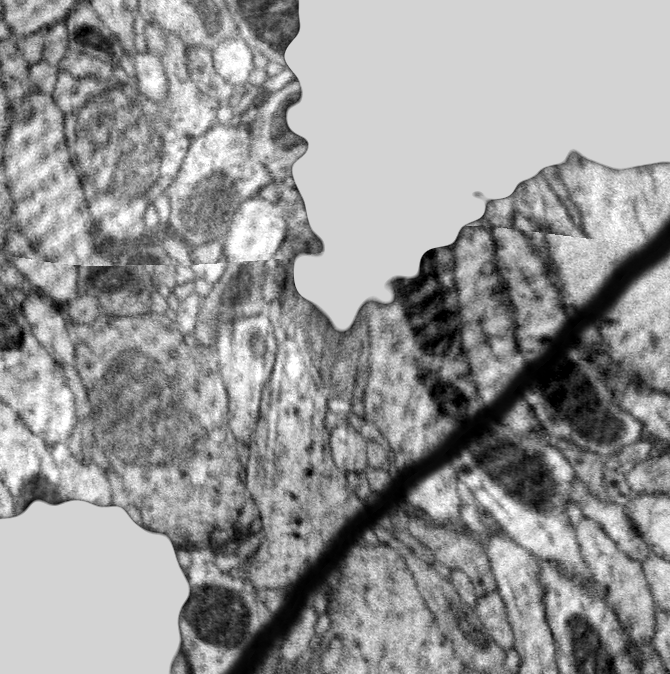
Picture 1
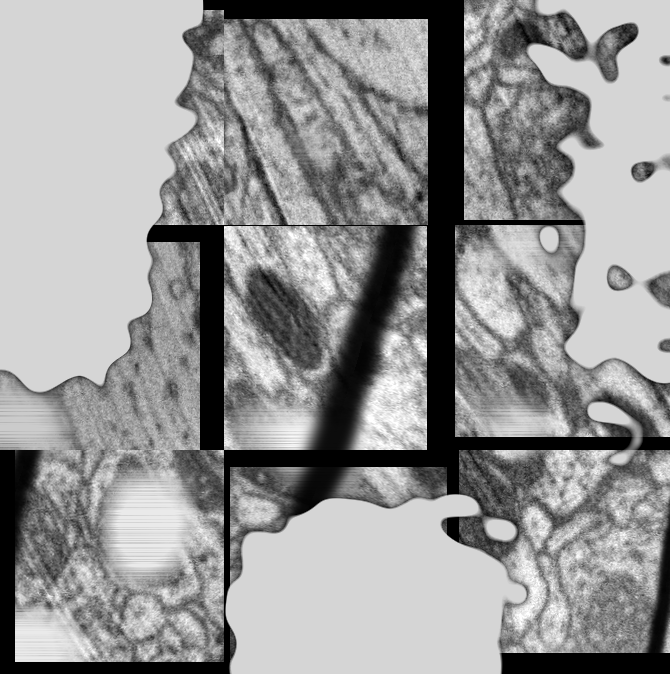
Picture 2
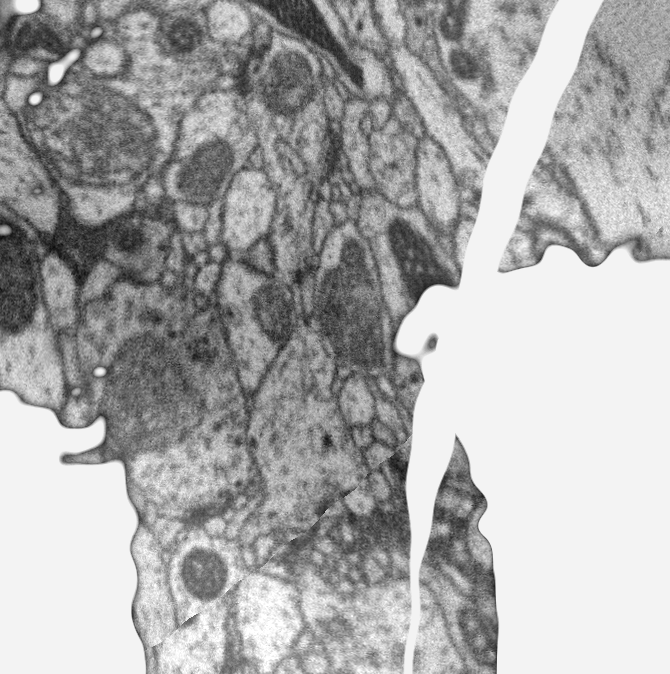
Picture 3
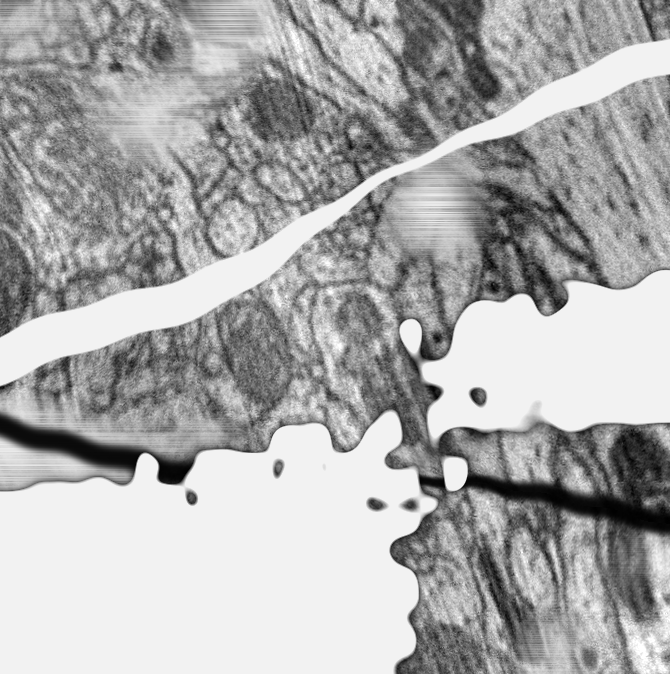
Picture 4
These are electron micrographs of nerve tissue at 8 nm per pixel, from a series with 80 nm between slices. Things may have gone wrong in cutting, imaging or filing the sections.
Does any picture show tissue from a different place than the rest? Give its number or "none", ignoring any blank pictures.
none

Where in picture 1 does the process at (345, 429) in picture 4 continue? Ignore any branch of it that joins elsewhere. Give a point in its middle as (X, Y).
(348, 451)

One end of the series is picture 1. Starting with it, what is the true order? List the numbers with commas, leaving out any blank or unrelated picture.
1, 3, 2, 4

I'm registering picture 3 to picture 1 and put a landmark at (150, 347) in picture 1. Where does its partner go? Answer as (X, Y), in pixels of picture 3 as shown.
(165, 319)

